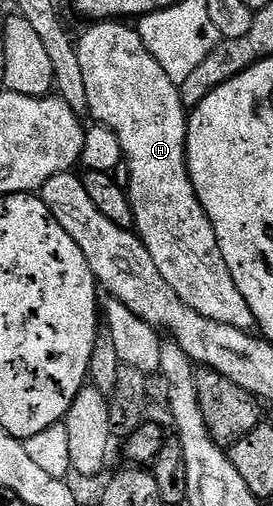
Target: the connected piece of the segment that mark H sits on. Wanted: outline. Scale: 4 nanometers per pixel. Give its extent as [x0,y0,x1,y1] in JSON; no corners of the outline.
[76,20,256,332]

